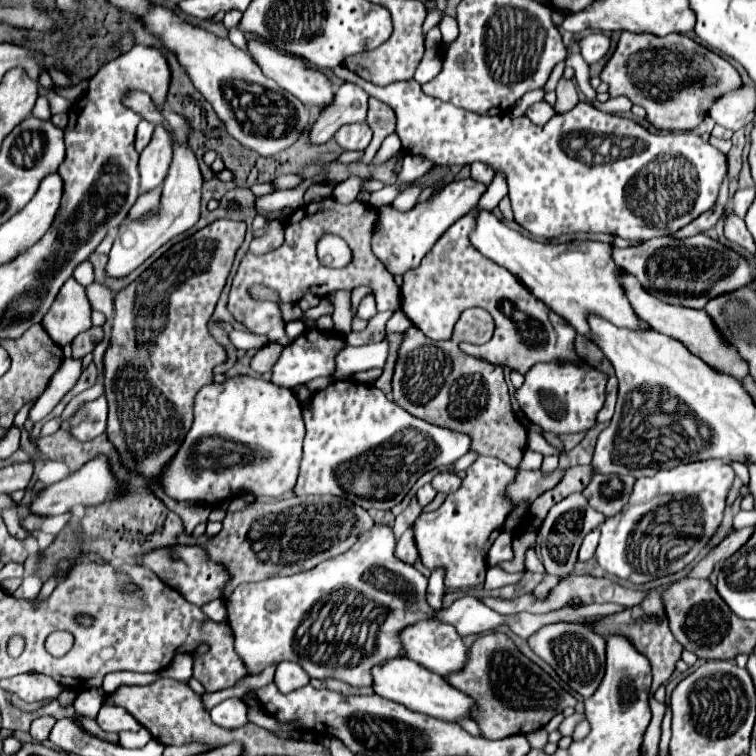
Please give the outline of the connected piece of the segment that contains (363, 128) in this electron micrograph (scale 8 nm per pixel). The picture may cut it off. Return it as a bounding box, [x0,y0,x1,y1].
[333,122,371,150]

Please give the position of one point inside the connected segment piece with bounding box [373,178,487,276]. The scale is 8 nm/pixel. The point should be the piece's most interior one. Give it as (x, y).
(401, 239)

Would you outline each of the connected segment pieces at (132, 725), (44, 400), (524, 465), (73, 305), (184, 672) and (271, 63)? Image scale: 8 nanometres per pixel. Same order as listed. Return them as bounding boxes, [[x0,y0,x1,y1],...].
[[97,704,141,732],[29,358,81,422],[519,450,543,470],[43,278,91,348],[159,654,193,684],[247,40,333,108]]

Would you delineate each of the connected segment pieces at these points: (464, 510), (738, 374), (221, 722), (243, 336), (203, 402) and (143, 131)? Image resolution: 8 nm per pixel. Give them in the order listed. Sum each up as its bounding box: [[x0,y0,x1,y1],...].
[[415,456,515,590],[619,274,747,380],[211,698,249,728],[229,330,269,350],[161,376,303,504],[135,120,153,152]]

